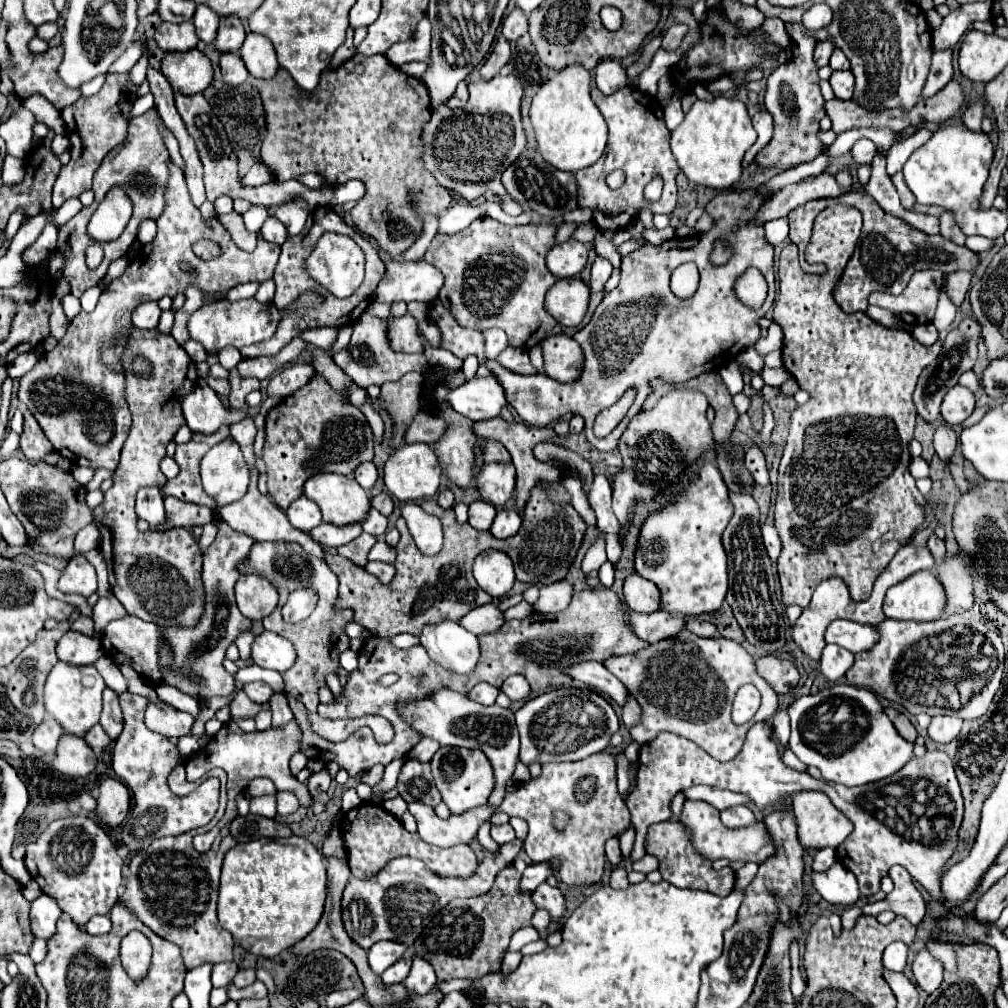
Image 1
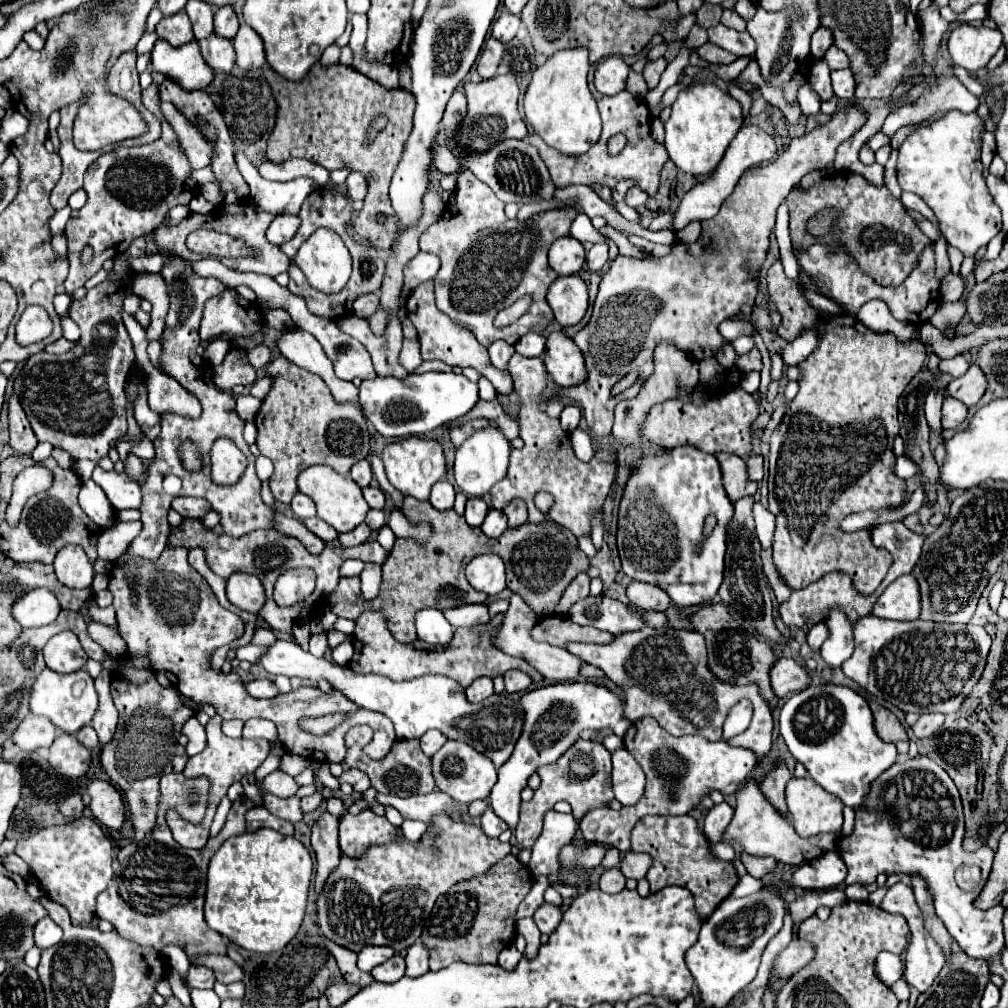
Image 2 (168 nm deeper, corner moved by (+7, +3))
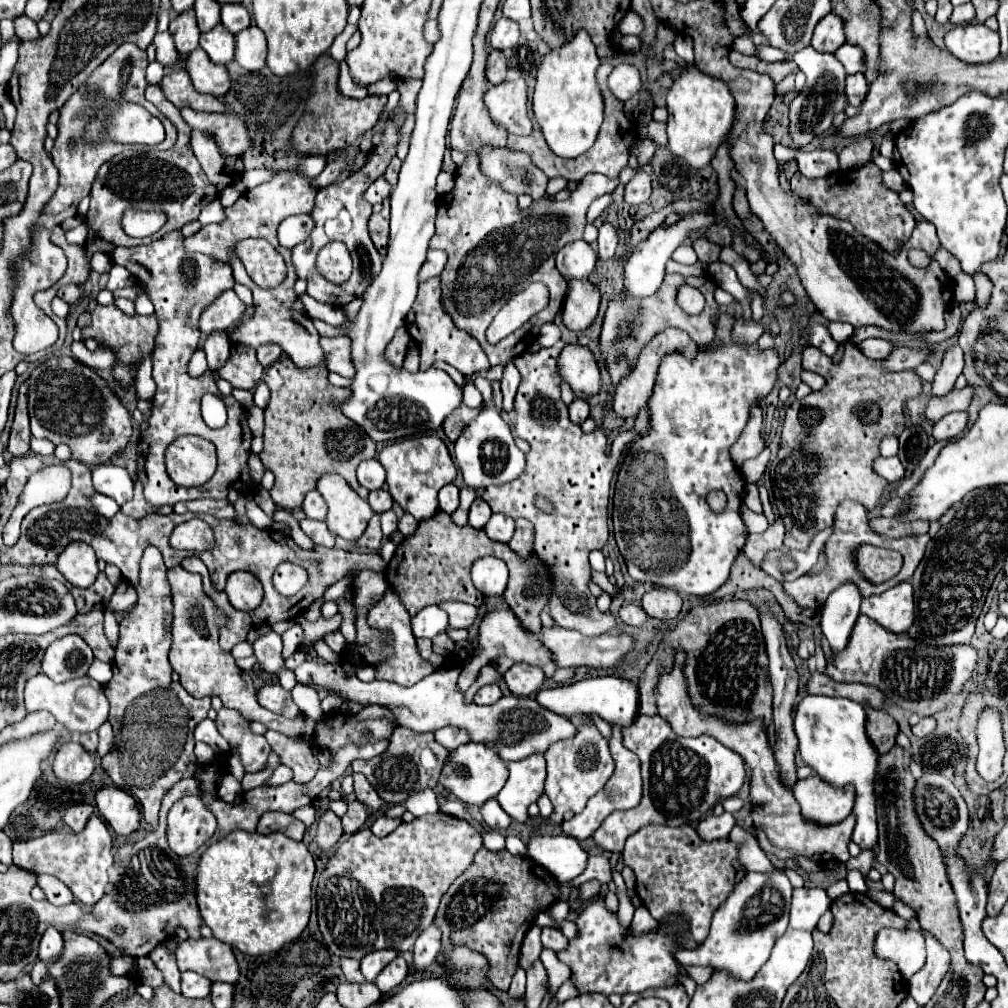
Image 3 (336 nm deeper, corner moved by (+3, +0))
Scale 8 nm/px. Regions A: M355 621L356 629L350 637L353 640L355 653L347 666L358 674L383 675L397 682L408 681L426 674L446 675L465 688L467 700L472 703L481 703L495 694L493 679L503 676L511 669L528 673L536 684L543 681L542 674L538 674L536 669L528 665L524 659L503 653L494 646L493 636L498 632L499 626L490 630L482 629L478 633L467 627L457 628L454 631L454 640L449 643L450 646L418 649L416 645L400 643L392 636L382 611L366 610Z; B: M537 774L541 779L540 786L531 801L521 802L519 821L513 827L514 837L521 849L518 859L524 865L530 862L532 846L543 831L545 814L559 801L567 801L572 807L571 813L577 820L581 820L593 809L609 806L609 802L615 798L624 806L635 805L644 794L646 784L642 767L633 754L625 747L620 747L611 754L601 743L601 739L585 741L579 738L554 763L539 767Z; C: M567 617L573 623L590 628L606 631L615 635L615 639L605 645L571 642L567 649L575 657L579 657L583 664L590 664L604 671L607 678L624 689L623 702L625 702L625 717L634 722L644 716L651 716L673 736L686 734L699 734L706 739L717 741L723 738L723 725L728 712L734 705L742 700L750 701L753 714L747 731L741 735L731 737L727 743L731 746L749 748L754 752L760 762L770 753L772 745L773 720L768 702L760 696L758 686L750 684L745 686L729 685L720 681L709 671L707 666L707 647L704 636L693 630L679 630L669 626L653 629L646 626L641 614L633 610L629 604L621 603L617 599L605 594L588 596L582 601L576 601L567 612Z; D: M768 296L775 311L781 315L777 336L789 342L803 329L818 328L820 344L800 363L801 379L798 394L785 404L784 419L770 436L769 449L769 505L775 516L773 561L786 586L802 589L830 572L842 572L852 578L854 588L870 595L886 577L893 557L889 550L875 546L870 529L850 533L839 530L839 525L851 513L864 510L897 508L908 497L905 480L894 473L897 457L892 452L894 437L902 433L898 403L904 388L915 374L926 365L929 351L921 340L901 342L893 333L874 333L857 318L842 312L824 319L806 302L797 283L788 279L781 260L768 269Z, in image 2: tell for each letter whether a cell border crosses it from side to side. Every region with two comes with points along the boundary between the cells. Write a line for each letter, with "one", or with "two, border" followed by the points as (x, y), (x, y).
A: two, border (492, 680), (489, 677), (481, 676), (465, 688)
B: two, border (611, 754), (610, 783), (615, 797)
C: two, border (645, 626), (638, 630), (620, 632), (615, 636)
D: one

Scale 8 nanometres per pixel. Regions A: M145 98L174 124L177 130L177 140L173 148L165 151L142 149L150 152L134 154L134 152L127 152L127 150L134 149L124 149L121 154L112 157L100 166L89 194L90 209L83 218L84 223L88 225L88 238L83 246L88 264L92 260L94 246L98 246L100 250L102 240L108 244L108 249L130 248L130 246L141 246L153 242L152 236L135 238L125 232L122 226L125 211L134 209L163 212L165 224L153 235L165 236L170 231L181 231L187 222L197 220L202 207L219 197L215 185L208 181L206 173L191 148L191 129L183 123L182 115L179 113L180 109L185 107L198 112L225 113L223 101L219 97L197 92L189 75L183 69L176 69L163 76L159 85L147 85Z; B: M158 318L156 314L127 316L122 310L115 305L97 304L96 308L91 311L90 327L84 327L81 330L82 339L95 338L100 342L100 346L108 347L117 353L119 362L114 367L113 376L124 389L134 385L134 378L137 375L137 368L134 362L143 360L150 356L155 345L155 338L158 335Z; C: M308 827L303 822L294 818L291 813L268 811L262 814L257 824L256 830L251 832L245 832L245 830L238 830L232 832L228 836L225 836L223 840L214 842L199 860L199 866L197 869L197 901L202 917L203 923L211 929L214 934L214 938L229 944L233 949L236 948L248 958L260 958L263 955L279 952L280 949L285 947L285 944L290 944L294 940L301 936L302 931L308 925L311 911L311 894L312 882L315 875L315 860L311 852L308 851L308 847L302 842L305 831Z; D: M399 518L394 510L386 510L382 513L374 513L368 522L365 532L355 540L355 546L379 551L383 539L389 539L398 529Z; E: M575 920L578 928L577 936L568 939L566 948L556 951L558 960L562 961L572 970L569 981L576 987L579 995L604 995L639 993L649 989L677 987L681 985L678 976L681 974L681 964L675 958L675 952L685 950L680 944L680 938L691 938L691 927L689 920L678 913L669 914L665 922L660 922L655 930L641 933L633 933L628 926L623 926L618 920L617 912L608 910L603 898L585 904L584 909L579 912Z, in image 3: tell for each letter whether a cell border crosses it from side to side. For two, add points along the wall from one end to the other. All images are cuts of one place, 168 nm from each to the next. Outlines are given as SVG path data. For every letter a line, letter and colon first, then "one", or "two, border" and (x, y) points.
A: two, border (159, 85), (162, 94), (179, 109)
B: one
C: two, border (255, 831), (259, 833), (281, 832), (294, 840), (301, 841)
D: two, border (379, 513), (380, 531), (385, 538)
E: one

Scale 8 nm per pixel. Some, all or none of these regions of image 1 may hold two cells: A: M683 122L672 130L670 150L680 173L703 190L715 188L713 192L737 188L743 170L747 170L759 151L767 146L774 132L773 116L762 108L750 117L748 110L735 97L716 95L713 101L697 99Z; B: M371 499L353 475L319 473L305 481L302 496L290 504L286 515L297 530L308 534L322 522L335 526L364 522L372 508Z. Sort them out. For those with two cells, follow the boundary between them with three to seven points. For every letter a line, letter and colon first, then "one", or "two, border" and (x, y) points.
A: two, border (752, 117), (751, 124), (755, 131), (755, 140), (742, 157), (742, 167), (744, 169)
B: two, border (302, 495), (306, 495), (316, 504), (323, 521)

